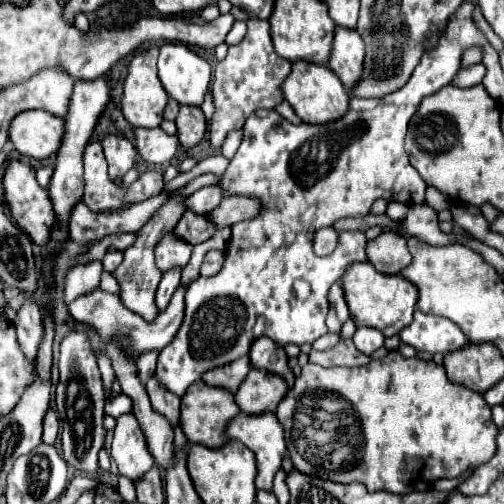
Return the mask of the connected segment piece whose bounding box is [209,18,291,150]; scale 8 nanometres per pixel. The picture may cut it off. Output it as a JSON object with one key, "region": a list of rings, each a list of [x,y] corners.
{"region":[[[247,20],[247,34],[245,38],[235,44],[229,46],[229,52],[225,56],[225,60],[217,62],[215,66],[215,74],[213,74],[213,104],[215,104],[215,114],[211,118],[211,148],[213,150],[221,150],[223,140],[227,138],[229,132],[233,130],[241,130],[245,120],[249,118],[249,114],[253,114],[255,110],[273,110],[275,106],[279,106],[285,98],[281,92],[281,84],[283,80],[289,76],[291,72],[291,62],[289,60],[281,60],[271,44],[271,36],[269,36],[269,20]]]}

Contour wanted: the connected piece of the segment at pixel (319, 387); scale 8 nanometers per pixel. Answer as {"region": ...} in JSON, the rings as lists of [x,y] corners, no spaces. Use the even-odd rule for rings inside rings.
{"region":[[[389,352],[385,358],[379,360],[371,360],[365,366],[355,366],[355,368],[347,368],[347,366],[333,366],[333,368],[323,368],[319,364],[307,364],[303,366],[299,378],[295,380],[295,386],[289,390],[289,394],[285,396],[285,400],[277,406],[275,412],[277,420],[283,424],[285,428],[285,442],[287,442],[287,452],[289,458],[293,460],[293,466],[307,474],[307,476],[317,476],[321,480],[331,480],[331,482],[339,482],[339,484],[351,484],[351,482],[361,482],[367,486],[369,492],[393,492],[393,494],[409,494],[409,492],[425,492],[433,488],[433,483],[441,478],[457,478],[461,472],[465,472],[467,468],[477,468],[481,464],[485,464],[489,460],[489,456],[493,456],[495,452],[495,436],[499,434],[499,428],[493,424],[491,420],[491,410],[485,404],[483,396],[449,382],[449,378],[445,376],[445,368],[437,366],[431,360],[419,360],[419,358],[403,358],[399,352]],[[313,394],[321,394],[321,398],[317,400],[317,408],[305,406],[305,396],[313,396]]]}

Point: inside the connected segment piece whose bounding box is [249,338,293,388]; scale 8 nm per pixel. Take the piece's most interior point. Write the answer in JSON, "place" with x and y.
{"place":[266,355]}

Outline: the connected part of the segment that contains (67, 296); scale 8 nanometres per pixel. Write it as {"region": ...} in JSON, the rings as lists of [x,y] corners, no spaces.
{"region":[[[89,262],[85,266],[75,266],[65,276],[63,300],[65,304],[73,302],[77,296],[87,294],[99,286],[99,274],[103,272],[101,262]]]}

